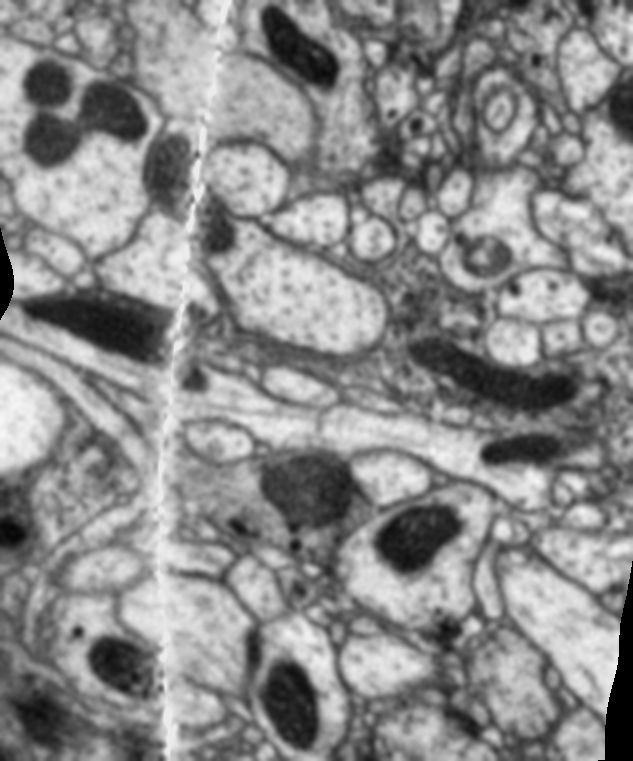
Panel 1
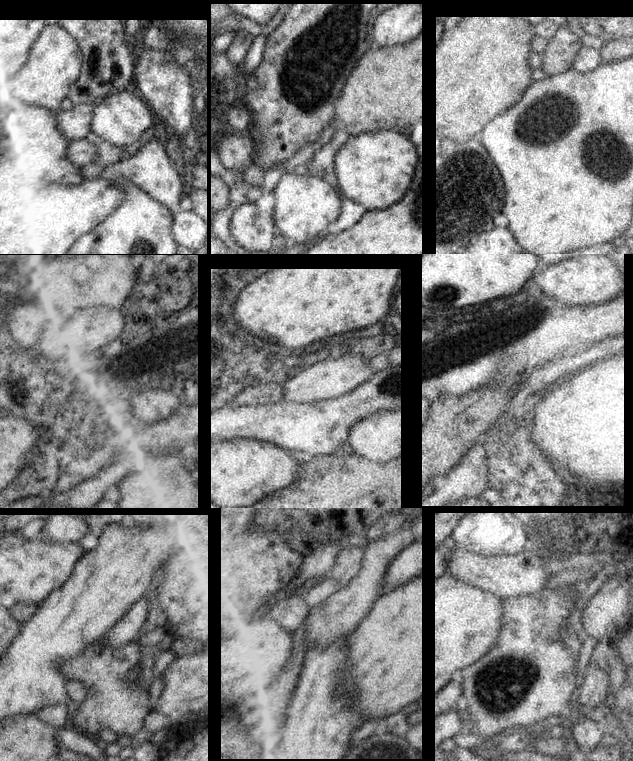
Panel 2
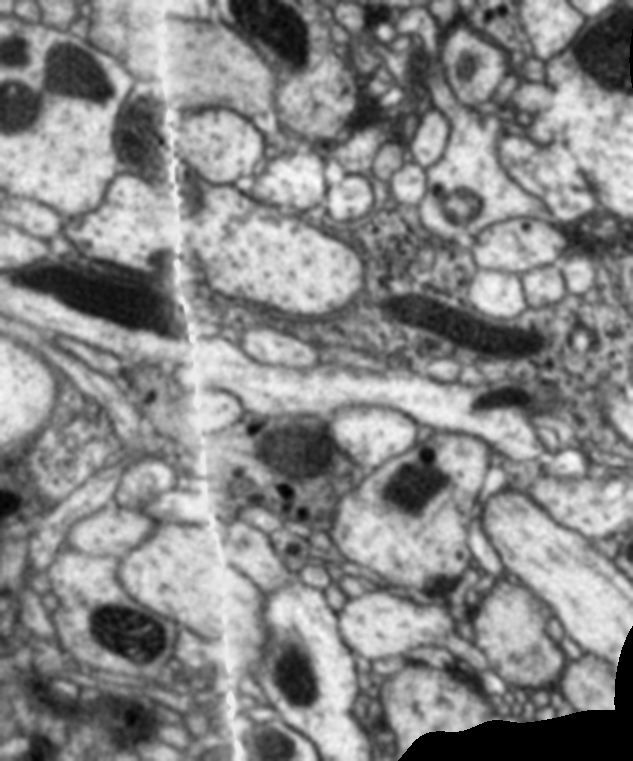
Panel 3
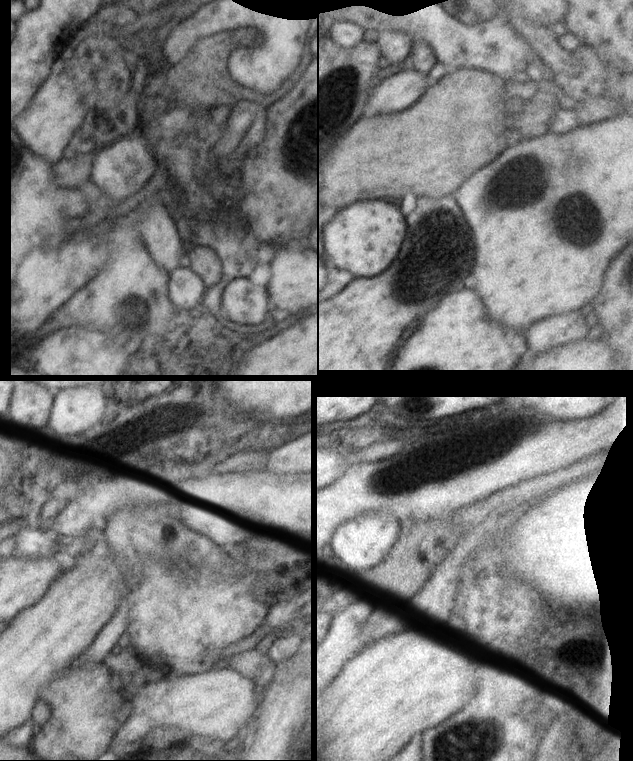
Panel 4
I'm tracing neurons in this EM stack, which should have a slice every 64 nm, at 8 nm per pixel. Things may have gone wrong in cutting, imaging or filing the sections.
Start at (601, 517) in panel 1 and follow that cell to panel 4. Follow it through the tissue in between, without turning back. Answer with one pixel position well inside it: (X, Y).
(29, 543)

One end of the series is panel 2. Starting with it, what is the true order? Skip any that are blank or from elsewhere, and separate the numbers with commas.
2, 4, 3, 1

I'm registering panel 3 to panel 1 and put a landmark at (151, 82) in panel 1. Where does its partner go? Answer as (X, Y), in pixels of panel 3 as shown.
(117, 44)

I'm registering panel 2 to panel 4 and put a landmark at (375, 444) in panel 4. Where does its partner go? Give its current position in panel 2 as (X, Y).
(386, 352)

